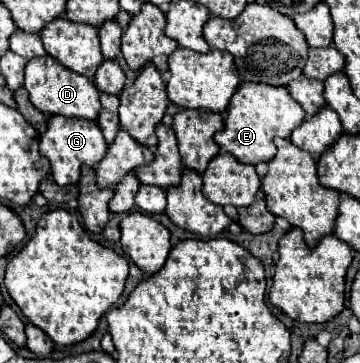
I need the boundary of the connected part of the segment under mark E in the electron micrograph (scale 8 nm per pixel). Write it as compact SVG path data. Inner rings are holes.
M243 83L237 93L233 95L227 115L225 115L225 129L219 131L213 139L219 147L231 153L237 161L247 165L269 163L275 157L275 137L287 139L289 133L305 121L305 111L285 87L273 85L259 85L259 83Z

